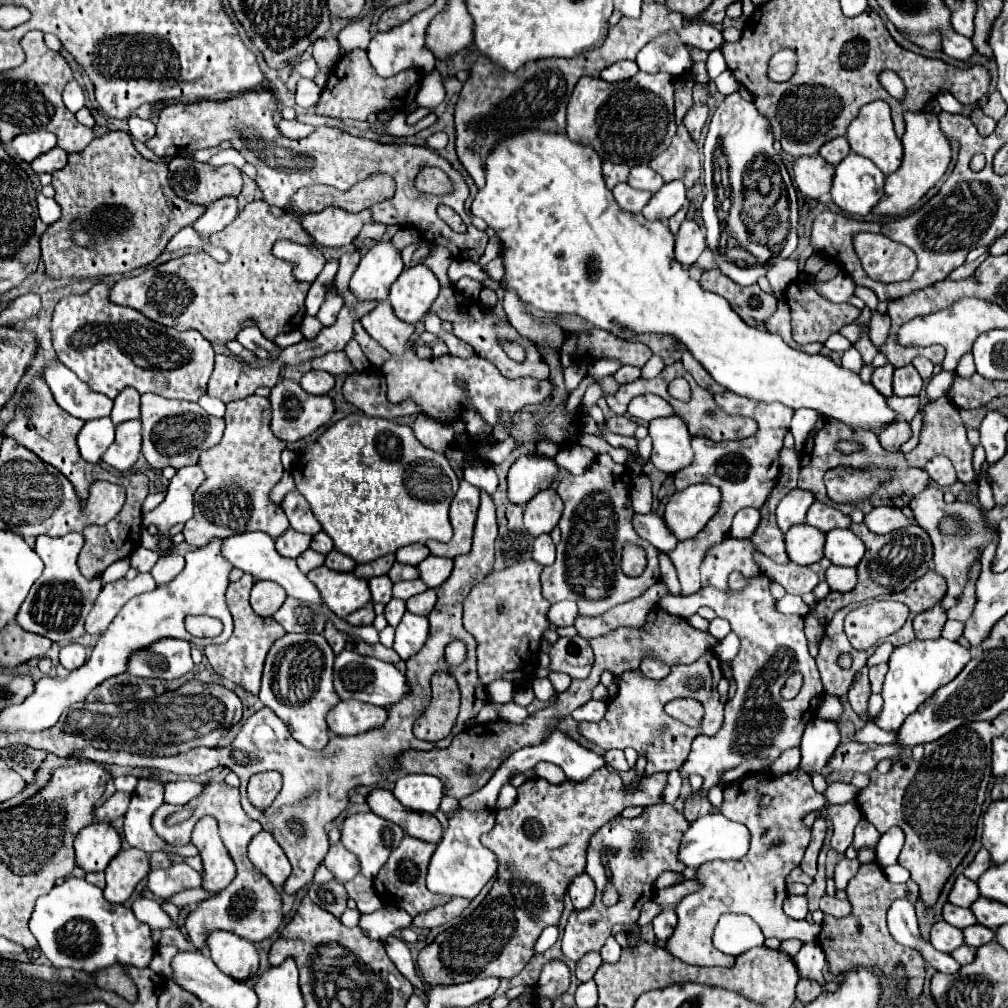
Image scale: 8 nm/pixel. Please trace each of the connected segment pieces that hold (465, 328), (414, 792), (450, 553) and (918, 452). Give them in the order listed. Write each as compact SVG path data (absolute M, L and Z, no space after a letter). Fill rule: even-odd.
M441 288L441 294L439 298L435 300L435 304L431 306L433 312L439 314L441 320L449 320L453 324L453 334L457 338L461 338L463 342L471 344L475 354L489 360L491 364L495 364L499 368L499 372L507 378L521 378L521 376L531 376L531 378L537 378L537 380L543 380L549 376L549 366L539 358L539 346L535 346L531 340L519 336L519 332L501 322L493 312L485 312L481 306L477 306L479 302L471 302L467 300L467 296L463 296L459 290L455 288ZM475 304L475 306L471 306ZM501 340L511 340L511 342L519 342L523 348L525 348L525 360L523 362L515 362L507 356L507 352L503 350L501 346Z
M405 774L395 782L393 794L407 810L435 814L443 798L443 784L435 776Z
M463 480L459 486L459 492L455 494L455 498L451 502L451 512L449 512L455 536L447 544L427 540L425 546L429 548L429 552L433 556L447 556L447 558L467 554L471 550L477 510L479 510L479 488L475 488Z
M939 398L937 402L925 406L925 420L923 420L923 428L919 434L919 444L909 454L905 454L905 460L909 466L925 468L925 464L933 456L947 456L953 462L957 470L957 478L963 484L973 484L977 480L977 474L973 468L973 446L967 440L965 424L959 416L959 408L949 398Z

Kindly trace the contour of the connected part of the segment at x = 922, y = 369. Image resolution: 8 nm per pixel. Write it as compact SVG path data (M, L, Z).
M915 358L913 366L917 368L917 372L921 374L923 380L929 380L929 378L931 378L931 374L933 374L933 364L931 364L927 358Z

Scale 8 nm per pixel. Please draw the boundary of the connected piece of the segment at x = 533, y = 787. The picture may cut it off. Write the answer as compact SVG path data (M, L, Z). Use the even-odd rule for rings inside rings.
M607 766L597 768L587 780L575 782L565 780L563 784L551 784L543 778L527 780L517 788L519 796L513 808L497 810L495 828L481 836L481 844L495 852L499 868L497 880L493 888L485 896L485 900L475 908L475 912L463 918L457 926L441 932L431 944L427 944L419 952L419 972L423 980L431 986L437 984L461 984L471 982L475 978L513 978L519 974L525 964L535 954L535 942L541 936L543 928L551 924L559 924L563 912L563 896L571 884L571 880L585 872L585 856L587 844L591 836L609 820L619 816L625 806L651 806L663 802L663 790L667 786L667 772L657 772L653 776L645 776L635 792L627 792L621 776ZM537 892L541 894L541 906L537 906Z

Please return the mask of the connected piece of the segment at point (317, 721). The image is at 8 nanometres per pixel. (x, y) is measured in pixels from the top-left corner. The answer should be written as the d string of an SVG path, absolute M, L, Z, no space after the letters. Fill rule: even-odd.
M285 634L273 642L263 670L263 684L259 692L261 702L291 728L295 740L315 750L327 744L329 734L325 716L339 702L331 682L333 658L335 654L321 634Z

